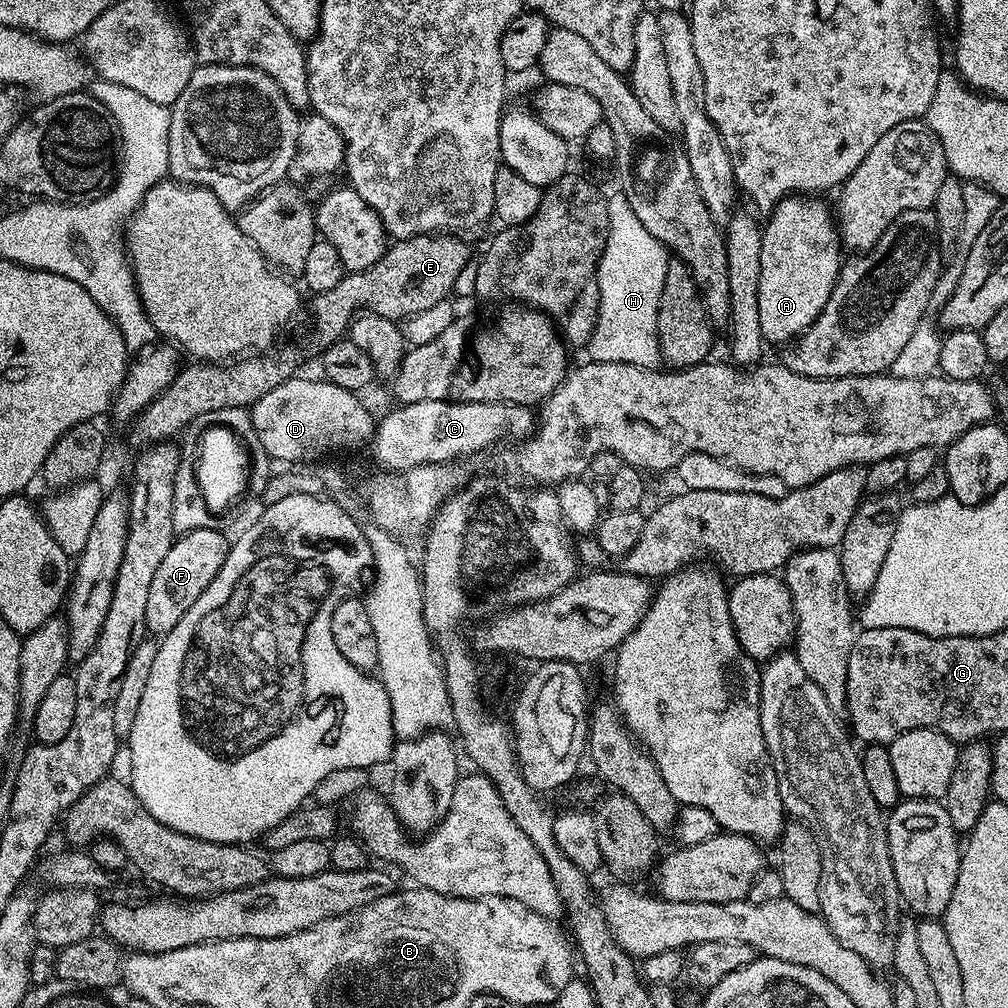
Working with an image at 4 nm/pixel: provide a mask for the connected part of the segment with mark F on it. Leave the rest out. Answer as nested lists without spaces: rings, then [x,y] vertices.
[[[219,527],[192,528],[189,532],[177,535],[172,541],[166,558],[158,565],[150,581],[150,595],[146,602],[146,629],[153,637],[162,638],[178,622],[182,622],[182,614],[202,598],[206,586],[214,582],[218,570],[222,570],[222,562],[226,562],[230,547],[229,537],[220,533]]]

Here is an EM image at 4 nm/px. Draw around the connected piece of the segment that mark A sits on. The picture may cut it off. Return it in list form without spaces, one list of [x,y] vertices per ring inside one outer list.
[[[797,194],[778,202],[762,224],[762,278],[758,278],[758,322],[769,345],[787,345],[816,321],[840,277],[842,241],[830,204],[816,194]]]

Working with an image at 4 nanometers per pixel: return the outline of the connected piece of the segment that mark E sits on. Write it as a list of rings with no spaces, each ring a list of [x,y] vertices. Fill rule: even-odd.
[[[433,234],[389,243],[374,266],[361,272],[348,272],[332,290],[315,293],[311,297],[312,316],[316,319],[312,336],[320,343],[319,347],[329,348],[341,339],[351,329],[358,310],[403,322],[445,300],[455,289],[458,274],[470,262],[468,248],[460,240],[463,239],[456,234]]]

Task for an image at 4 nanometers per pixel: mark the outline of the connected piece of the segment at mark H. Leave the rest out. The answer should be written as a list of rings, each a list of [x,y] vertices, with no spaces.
[[[622,194],[608,196],[608,241],[596,267],[596,285],[600,305],[596,325],[586,345],[595,363],[626,362],[643,368],[661,363],[658,338],[658,302],[670,253],[630,210]]]

